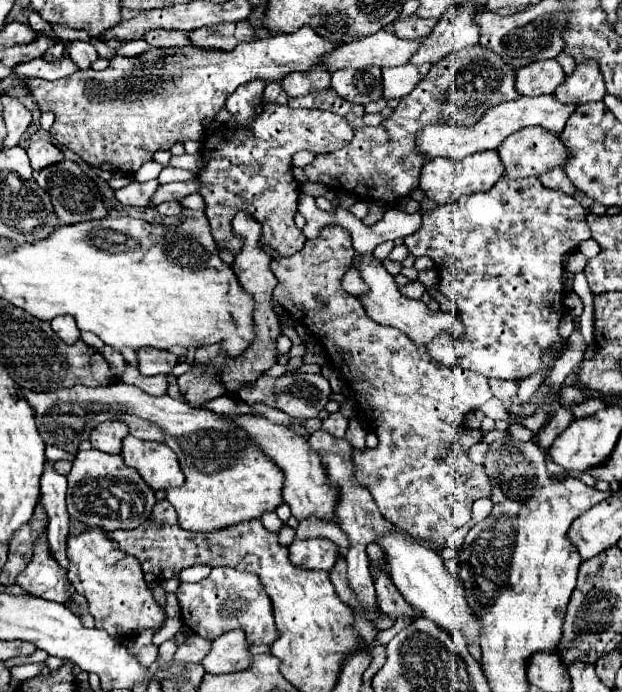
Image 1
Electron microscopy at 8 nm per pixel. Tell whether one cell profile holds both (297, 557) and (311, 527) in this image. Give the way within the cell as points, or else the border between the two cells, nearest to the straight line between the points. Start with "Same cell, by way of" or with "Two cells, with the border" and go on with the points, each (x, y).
Two cells, with the border (295, 539), (301, 539), (303, 541), (303, 539), (313, 539), (313, 537), (325, 537), (326, 539), (333, 541), (340, 548), (342, 554)

